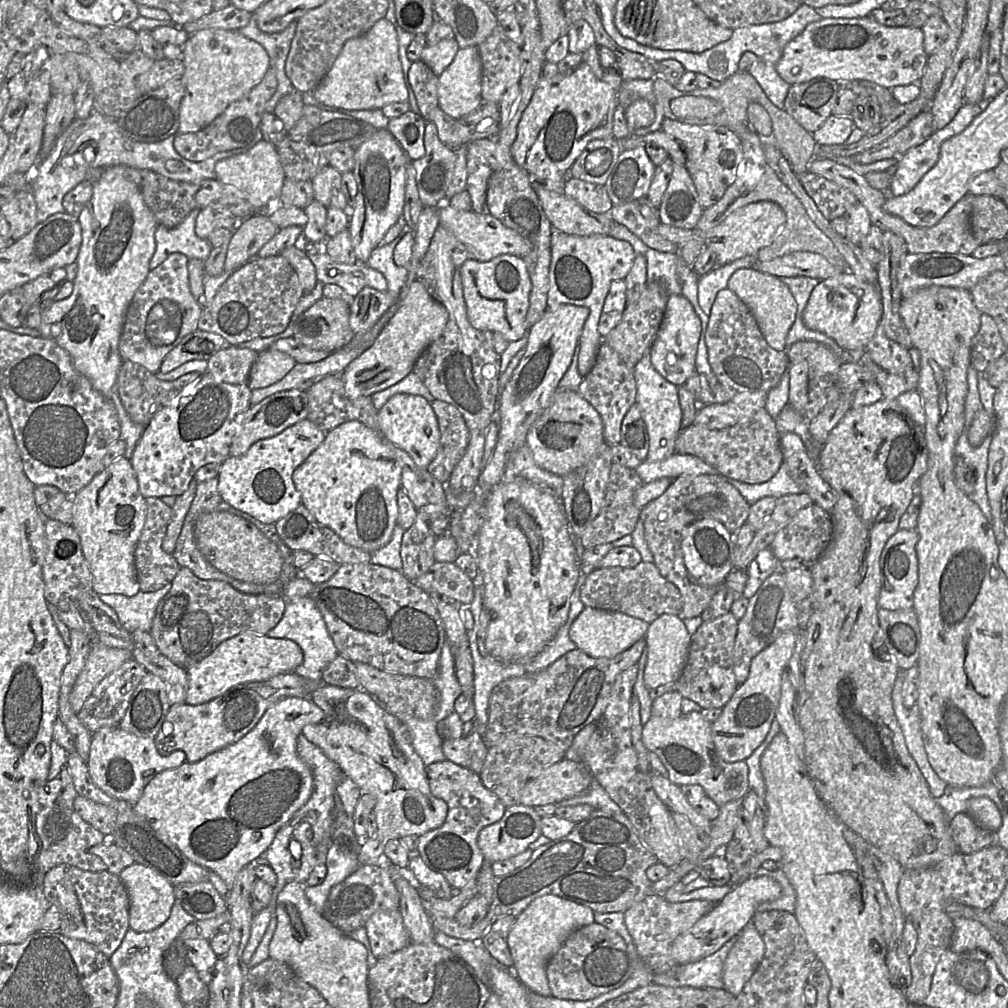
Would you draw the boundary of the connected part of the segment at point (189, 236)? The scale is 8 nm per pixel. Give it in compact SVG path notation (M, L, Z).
M200 208L192 210L188 216L176 227L168 228L161 224L155 232L156 249L149 263L150 269L159 266L170 254L182 253L189 259L204 261L213 246L208 239L201 239L195 233L195 223Z

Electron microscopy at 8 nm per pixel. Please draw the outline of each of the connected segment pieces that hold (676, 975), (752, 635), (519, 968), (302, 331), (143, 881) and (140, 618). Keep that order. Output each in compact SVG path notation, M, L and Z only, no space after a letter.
M734 936L715 953L699 961L675 965L664 972L654 974L653 982L670 987L724 988L724 963L737 938L738 936Z
M774 572L762 583L748 600L744 616L738 620L737 634L733 648L733 672L737 683L742 684L749 676L752 659L772 644L784 632L799 629L797 609L786 586L782 572Z
M544 895L533 900L517 916L507 938L513 959L513 967L510 970L529 991L543 996L551 996L546 974L548 961L572 932L594 923L594 918L595 913L592 909L556 895Z
M323 297L299 317L292 337L310 348L334 352L356 334L349 325L349 317L350 304Z
M132 864L118 875L129 896L129 927L135 932L147 932L160 927L170 916L175 904L175 887L162 875L141 864Z
M168 583L156 591L139 591L131 597L122 594L99 594L99 598L114 609L122 627L132 632L151 628L156 607L170 588L171 583Z

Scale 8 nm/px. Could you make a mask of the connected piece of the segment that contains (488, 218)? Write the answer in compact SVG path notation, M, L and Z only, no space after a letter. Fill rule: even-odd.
M444 202L438 207L438 216L440 225L464 243L473 258L478 261L489 261L502 254L524 258L531 251L531 244L527 239L506 227L487 211L476 213L471 209L467 211L457 210Z

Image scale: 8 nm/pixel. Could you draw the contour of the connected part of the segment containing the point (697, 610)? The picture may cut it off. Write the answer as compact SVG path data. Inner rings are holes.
M720 474L678 477L664 493L649 502L640 512L645 539L653 554L654 565L661 576L680 591L683 606L677 616L683 621L700 616L720 588L725 586L733 592L735 598L742 598L741 595L747 581L745 571L733 570L718 586L702 586L689 575L681 550L684 528L696 521L717 520L732 534L746 524L751 505L727 479Z

